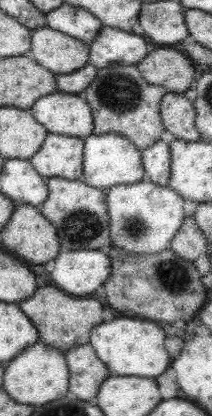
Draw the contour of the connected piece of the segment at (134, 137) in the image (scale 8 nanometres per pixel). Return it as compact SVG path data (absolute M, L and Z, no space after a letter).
M135 65L99 68L96 77L82 91L82 96L92 113L92 133L116 133L127 137L140 151L150 147L166 137L159 113L159 103L166 92L163 87L150 85Z

